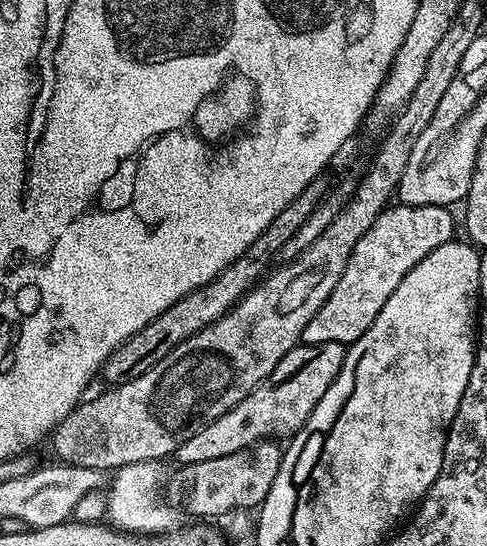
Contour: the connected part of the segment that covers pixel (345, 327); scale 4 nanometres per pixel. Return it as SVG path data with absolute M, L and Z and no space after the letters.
M395 203L387 207L372 222L368 234L356 242L348 262L344 266L344 274L340 274L340 282L336 282L336 290L328 294L324 306L316 310L312 322L304 326L301 343L323 344L324 342L340 342L347 346L359 340L368 326L380 314L384 302L392 298L392 290L400 286L404 274L420 262L436 246L444 246L444 242L455 239L454 216L446 206L408 206Z

